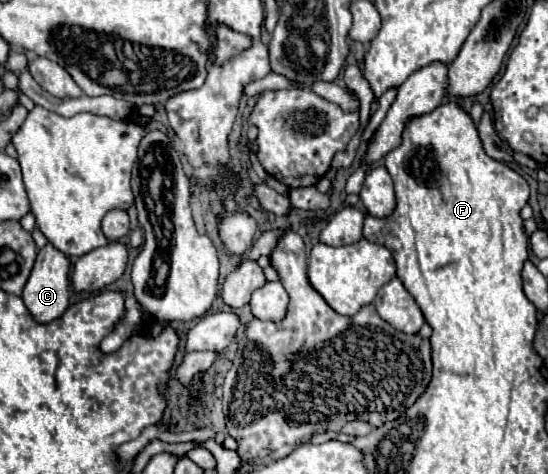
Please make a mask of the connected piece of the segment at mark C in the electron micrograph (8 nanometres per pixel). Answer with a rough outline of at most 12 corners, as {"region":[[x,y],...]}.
{"region":[[47,243],[23,303],[41,325],[69,307],[69,259]]}

